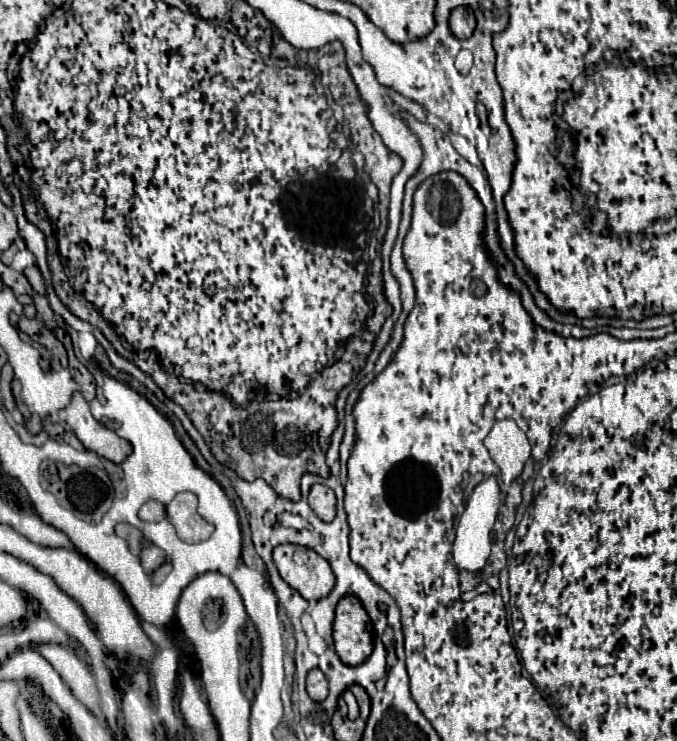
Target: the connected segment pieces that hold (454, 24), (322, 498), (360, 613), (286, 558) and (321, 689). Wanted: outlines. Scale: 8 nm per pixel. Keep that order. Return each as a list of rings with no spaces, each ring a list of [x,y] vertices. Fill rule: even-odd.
[[[457,6],[455,10],[451,10],[451,16],[449,16],[449,30],[455,38],[459,40],[465,40],[473,34],[475,30],[475,16],[473,16],[473,10],[467,8],[467,6]]]
[[[313,484],[309,492],[309,506],[323,520],[331,522],[335,518],[335,494],[323,484]]]
[[[343,596],[335,610],[333,622],[335,650],[339,658],[357,666],[365,662],[373,652],[373,622],[355,596]]]
[[[281,544],[273,550],[273,562],[281,578],[309,602],[325,598],[335,586],[329,562],[311,548]]]
[[[313,668],[307,674],[307,694],[313,702],[321,702],[327,698],[327,680],[319,668]]]

